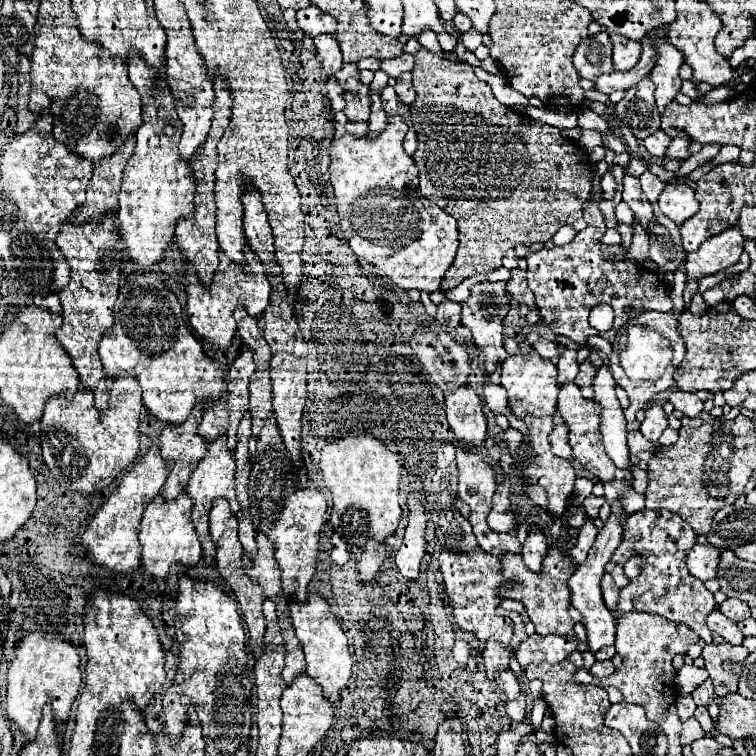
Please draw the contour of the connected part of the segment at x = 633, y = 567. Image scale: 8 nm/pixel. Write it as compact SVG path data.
M634 553L634 555L624 563L624 573L626 573L626 577L628 577L630 581L634 581L634 579L640 575L642 567L644 567L644 557L638 555L638 553Z

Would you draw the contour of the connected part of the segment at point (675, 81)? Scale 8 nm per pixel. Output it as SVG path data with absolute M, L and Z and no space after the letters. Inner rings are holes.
M654 35L652 43L658 49L658 61L650 71L650 79L656 85L656 105L662 113L664 107L680 93L682 79L678 75L678 69L684 63L684 57L672 43L664 39L664 35Z

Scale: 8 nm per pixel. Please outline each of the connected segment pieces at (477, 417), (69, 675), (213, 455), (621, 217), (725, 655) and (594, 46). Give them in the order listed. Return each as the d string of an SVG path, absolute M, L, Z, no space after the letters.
M464 385L462 389L448 393L444 409L456 439L470 449L480 449L486 439L486 417L482 413L480 397L474 393L474 389Z
M32 631L28 633L16 651L16 659L10 663L8 669L8 695L6 695L6 713L8 719L18 725L26 741L32 741L36 737L40 719L42 719L42 707L50 703L54 711L56 725L62 725L70 717L72 703L76 701L82 675L80 675L80 657L76 649L62 641L60 635L46 635Z
M220 437L218 441L214 441L214 443L208 445L208 451L206 451L204 459L198 463L196 471L190 475L186 493L188 493L190 499L194 501L192 521L194 521L198 539L200 539L200 543L202 543L202 553L204 553L204 557L210 559L210 557L216 553L214 543L212 543L212 537L210 537L210 533L208 533L208 513L210 513L212 501L216 501L218 497L226 497L226 499L230 501L230 509L232 509L234 515L236 515L238 509L240 509L240 505L238 505L238 501L236 501L236 495L234 495L234 457L230 455L230 449L228 449L224 437Z
M620 203L616 207L616 219L618 219L618 223L624 223L624 225L634 229L634 213L630 211L630 207L626 203Z
M710 643L702 649L704 667L714 681L714 693L718 697L724 697L724 693L738 689L738 679L742 675L744 661L748 657L748 649L742 645L730 645L730 643Z
M596 33L586 37L574 53L574 67L580 77L596 81L602 73L610 73L612 67L612 45L608 33Z

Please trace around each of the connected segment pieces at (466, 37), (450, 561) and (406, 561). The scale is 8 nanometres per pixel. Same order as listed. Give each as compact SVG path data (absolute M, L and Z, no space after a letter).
M470 29L470 31L462 33L462 43L464 43L470 51L476 51L476 47L482 45L482 33L478 33L476 29Z
M444 549L440 553L440 571L444 577L446 595L448 595L456 625L462 631L472 633L482 643L486 643L488 639L494 639L502 645L510 645L512 623L508 623L504 617L496 615L496 607L502 601L498 597L498 587L502 583L500 561L482 549L474 549L470 553L452 553L452 551Z
M406 501L408 509L410 509L410 521L406 527L406 535L404 535L404 543L396 553L396 565L400 569L400 573L406 579L416 579L420 573L420 561L424 555L424 531L426 531L426 517L424 517L424 509L426 505L418 505L418 501Z

